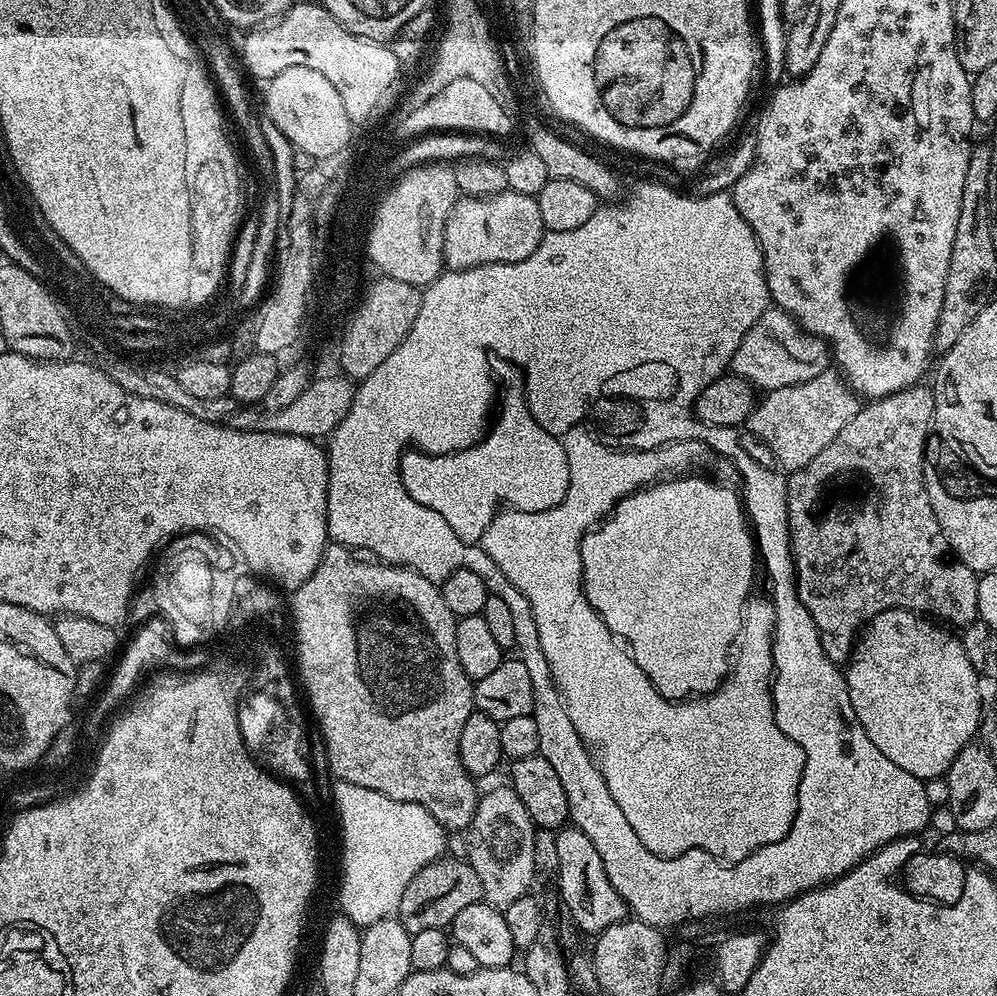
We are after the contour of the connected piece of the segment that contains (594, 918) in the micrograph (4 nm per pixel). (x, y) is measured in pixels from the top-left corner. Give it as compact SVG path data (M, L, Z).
M565 826L555 833L556 836L556 884L560 887L560 900L572 920L584 932L599 934L612 923L629 919L626 902L610 886L606 866L602 866L602 857L586 834L575 826Z

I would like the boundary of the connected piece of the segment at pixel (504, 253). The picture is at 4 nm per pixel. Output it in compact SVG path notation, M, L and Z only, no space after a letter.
M511 190L500 192L497 196L466 196L457 199L444 231L444 262L449 269L466 270L483 264L513 264L530 258L538 250L544 237L545 226L542 222L542 210L538 210L536 197L518 194Z

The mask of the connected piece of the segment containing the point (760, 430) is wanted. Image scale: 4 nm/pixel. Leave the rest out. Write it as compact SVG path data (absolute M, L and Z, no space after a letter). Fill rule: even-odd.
M829 370L798 386L782 386L759 397L756 409L746 421L749 428L772 451L775 463L789 473L797 472L810 458L822 454L838 438L850 418L862 407L861 397L852 391L839 371Z

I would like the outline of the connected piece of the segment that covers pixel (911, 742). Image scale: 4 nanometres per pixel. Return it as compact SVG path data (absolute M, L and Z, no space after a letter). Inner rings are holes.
M891 608L864 625L846 665L850 706L854 706L866 738L894 766L925 782L943 777L960 751L973 743L972 735L980 728L981 677L970 658L966 658L960 636L951 636L947 631L951 632L921 613Z

